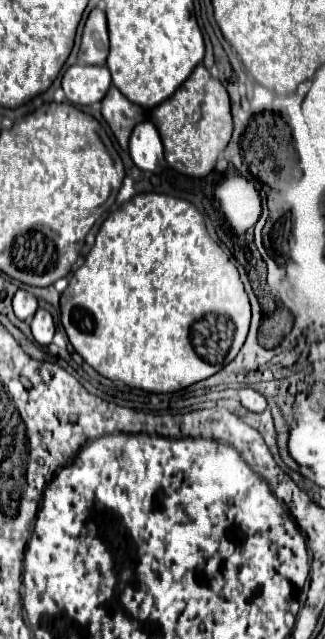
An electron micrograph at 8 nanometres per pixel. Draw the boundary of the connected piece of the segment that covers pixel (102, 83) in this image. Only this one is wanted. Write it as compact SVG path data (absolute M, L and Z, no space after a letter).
M74 64L62 76L62 90L76 106L90 106L100 102L110 88L110 72L106 66Z

